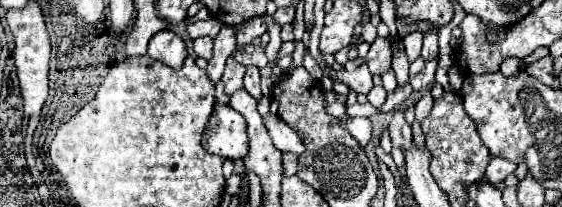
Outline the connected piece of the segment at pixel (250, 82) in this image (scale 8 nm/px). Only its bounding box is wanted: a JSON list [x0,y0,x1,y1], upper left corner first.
[244,66,262,98]

